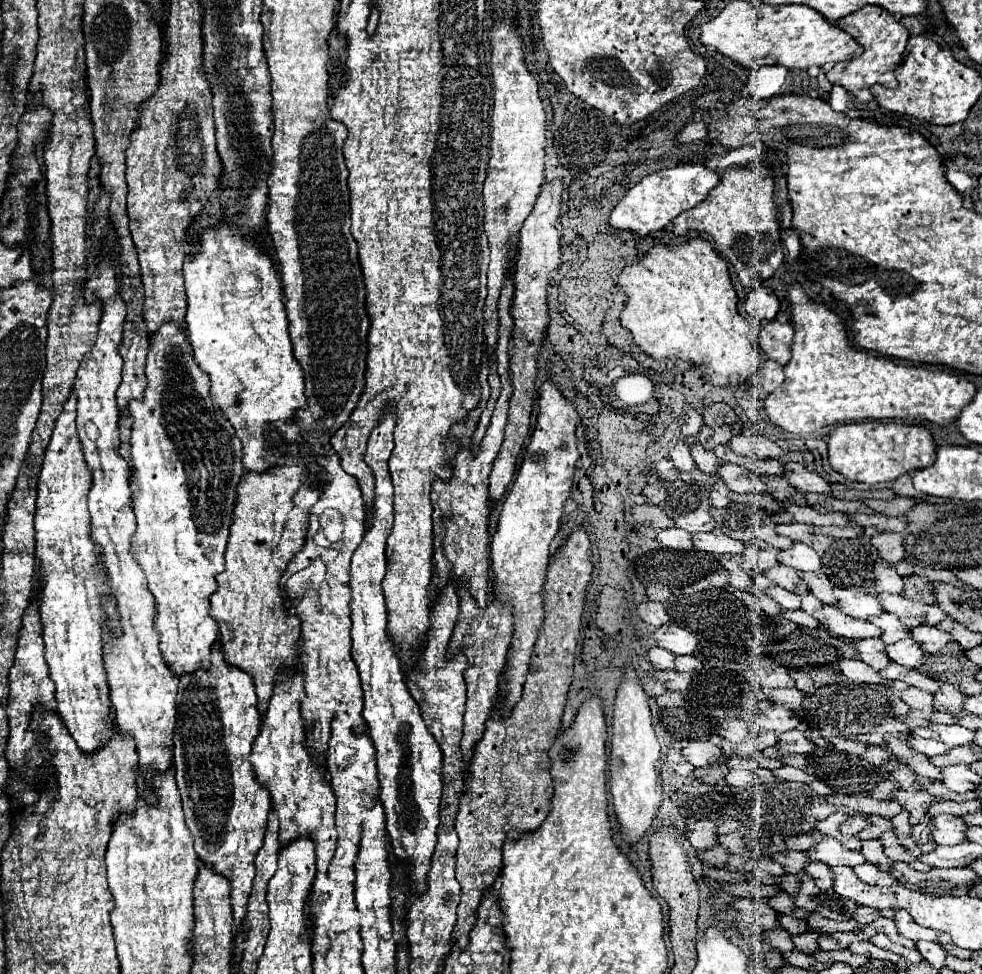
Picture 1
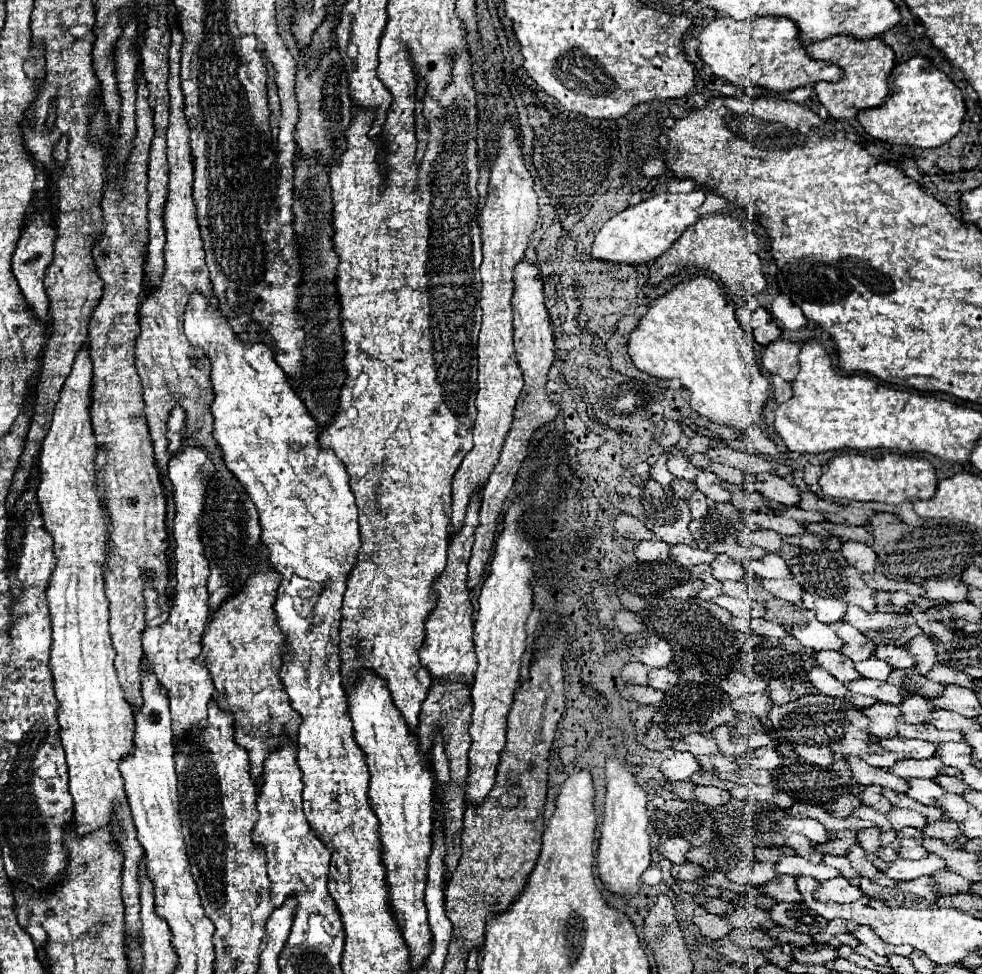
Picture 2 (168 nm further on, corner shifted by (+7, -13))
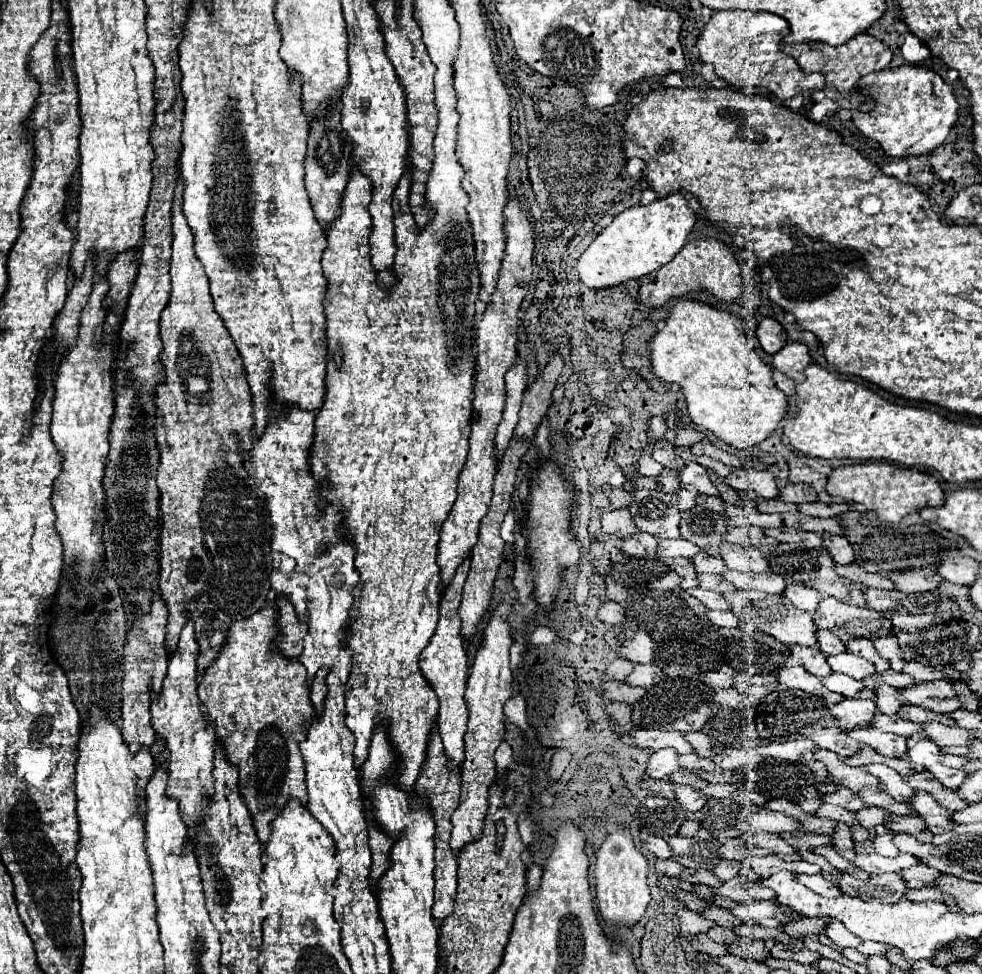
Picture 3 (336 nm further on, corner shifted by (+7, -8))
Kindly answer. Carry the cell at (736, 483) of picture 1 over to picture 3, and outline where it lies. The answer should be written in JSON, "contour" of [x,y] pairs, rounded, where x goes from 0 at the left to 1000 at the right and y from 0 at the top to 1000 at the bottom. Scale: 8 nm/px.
{"contour":[[[699,475],[697,482],[692,484],[690,492],[695,496],[703,496],[711,506],[717,506],[717,508],[731,508],[731,502],[725,498],[725,494],[721,492],[721,486],[715,477],[711,475]]]}

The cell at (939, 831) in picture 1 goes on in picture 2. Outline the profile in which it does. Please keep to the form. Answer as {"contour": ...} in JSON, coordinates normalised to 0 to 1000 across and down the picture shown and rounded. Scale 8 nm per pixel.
{"contour":[[[937,854],[937,860],[925,860],[925,858],[919,858],[916,869],[914,869],[914,877],[921,879],[921,881],[943,881],[945,875],[941,873],[939,862],[941,862],[939,854]]]}

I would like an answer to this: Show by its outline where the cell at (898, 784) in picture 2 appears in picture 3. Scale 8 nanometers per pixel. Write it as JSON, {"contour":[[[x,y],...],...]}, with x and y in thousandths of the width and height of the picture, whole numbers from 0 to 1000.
{"contour":[[[829,769],[829,779],[837,781],[841,785],[843,792],[843,800],[855,808],[874,812],[882,806],[894,806],[892,800],[888,800],[888,796],[882,796],[882,792],[874,790],[874,787],[866,787],[862,785],[851,773],[841,771],[841,769]]]}

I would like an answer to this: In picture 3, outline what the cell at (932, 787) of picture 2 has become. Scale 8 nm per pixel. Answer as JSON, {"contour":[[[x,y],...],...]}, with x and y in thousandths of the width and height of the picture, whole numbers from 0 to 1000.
{"contour":[[[882,785],[880,792],[890,796],[896,802],[896,810],[900,810],[912,822],[923,822],[927,820],[927,814],[931,814],[931,810],[925,808],[923,800],[902,785]]]}

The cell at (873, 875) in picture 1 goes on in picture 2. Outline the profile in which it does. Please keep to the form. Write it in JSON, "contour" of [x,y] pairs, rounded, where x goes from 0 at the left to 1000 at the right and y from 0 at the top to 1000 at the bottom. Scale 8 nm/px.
{"contour":[[[859,899],[847,901],[847,903],[839,903],[835,906],[835,916],[833,922],[835,924],[855,924],[855,926],[870,926],[874,924],[878,918],[876,910],[870,910],[866,903],[862,903]]]}

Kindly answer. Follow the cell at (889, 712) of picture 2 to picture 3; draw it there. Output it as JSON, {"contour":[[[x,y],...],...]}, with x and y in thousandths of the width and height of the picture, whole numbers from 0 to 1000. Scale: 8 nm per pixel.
{"contour":[[[859,718],[845,726],[847,738],[851,738],[851,744],[859,751],[884,746],[890,736],[890,730],[892,722],[882,718]]]}

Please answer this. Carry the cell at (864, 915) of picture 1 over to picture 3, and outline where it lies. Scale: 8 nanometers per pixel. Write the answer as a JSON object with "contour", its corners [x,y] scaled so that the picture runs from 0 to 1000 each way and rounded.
{"contour":[[[833,941],[833,944],[813,944],[813,946],[807,946],[807,948],[800,948],[796,954],[804,962],[817,964],[821,960],[833,960],[833,958],[837,958],[841,954],[841,948],[843,946],[839,941]]]}

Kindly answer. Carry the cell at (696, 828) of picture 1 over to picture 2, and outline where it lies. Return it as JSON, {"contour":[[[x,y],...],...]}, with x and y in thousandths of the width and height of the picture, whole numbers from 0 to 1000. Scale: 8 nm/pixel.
{"contour":[[[682,858],[676,864],[670,864],[668,869],[680,883],[686,887],[697,887],[699,885],[699,875],[705,871],[703,862],[697,858]]]}

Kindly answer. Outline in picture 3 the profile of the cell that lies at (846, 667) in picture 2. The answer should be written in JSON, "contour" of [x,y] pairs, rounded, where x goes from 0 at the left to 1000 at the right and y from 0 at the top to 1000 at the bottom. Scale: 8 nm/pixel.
{"contour":[[[807,662],[804,664],[807,675],[813,677],[813,681],[827,693],[839,697],[841,693],[845,693],[845,687],[841,685],[841,675],[837,672],[837,668],[833,668],[833,664],[815,664],[815,662]]]}

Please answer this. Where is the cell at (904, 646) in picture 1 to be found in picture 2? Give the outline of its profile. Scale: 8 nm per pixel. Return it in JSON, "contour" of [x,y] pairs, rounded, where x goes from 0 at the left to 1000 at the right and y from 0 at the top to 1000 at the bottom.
{"contour":[[[886,676],[880,680],[872,680],[872,688],[880,694],[880,696],[892,696],[892,698],[902,698],[906,694],[906,690],[910,688],[902,678],[894,678],[894,676]]]}

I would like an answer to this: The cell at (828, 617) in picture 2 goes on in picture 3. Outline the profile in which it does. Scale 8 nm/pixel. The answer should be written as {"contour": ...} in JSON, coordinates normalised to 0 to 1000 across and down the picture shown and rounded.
{"contour":[[[802,599],[796,611],[802,617],[807,617],[809,623],[819,625],[823,629],[829,629],[831,623],[833,623],[833,617],[835,617],[835,611],[829,605],[823,605],[823,603],[815,601],[815,599]]]}

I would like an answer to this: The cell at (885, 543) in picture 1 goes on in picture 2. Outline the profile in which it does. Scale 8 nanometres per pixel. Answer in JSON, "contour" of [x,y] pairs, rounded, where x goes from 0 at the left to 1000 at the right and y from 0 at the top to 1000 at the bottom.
{"contour":[[[859,556],[857,569],[870,583],[876,583],[876,587],[890,587],[894,581],[894,571],[884,559],[876,556]]]}

